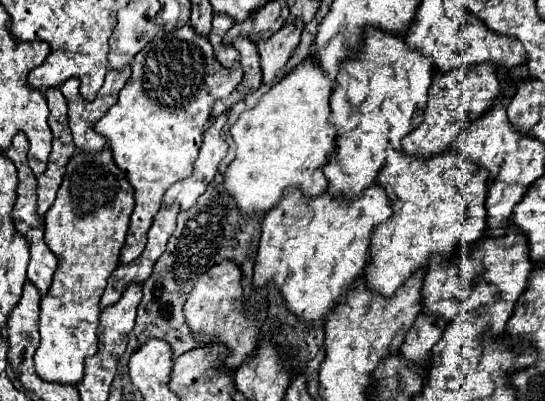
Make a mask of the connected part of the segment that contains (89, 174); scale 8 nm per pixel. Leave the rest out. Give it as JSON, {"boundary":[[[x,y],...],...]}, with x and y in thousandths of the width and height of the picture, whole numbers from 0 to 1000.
{"boundary":[[[202,369],[183,379],[139,379],[125,409],[114,464],[92,524],[81,534],[81,599],[88,618],[106,643],[106,668],[99,678],[95,713],[88,733],[73,748],[73,863],[62,883],[66,933],[84,953],[106,958],[143,958],[154,938],[154,898],[172,888],[180,873],[180,788],[183,743],[194,718],[194,698],[206,673],[220,658],[220,618],[231,599],[231,574],[239,559],[239,534],[246,524],[246,469],[231,449],[231,434],[213,414]]]}

